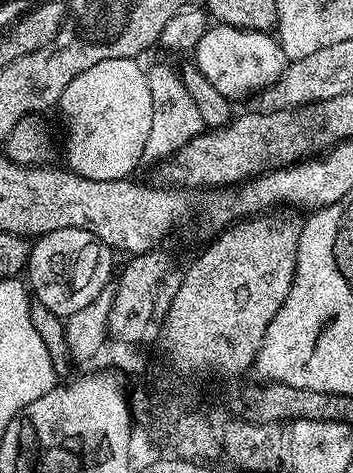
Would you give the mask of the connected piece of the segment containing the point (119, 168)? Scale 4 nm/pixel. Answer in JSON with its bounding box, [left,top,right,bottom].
[57,58,152,180]

